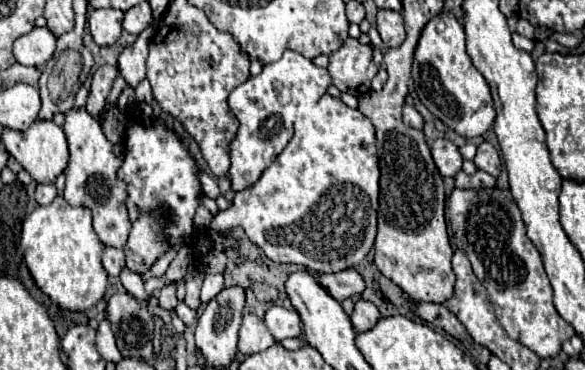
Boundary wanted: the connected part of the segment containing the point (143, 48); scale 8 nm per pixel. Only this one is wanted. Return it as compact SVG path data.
M148 25L138 35L134 45L126 47L120 53L118 69L128 87L136 87L140 81L146 79L146 57L148 57L148 43L150 43L152 35L154 35L154 25Z

